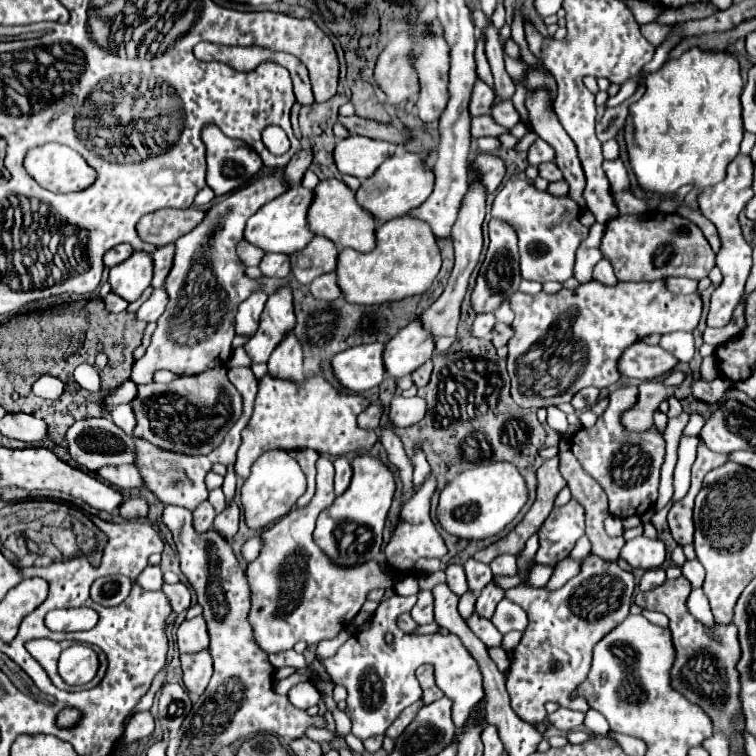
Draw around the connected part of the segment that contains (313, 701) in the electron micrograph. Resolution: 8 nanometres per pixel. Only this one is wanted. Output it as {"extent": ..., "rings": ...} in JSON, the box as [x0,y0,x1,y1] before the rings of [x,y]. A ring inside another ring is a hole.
{"extent":[288,683,320,709],"rings":[[[298,683],[288,691],[288,699],[298,709],[308,709],[312,705],[318,705],[320,693],[316,693],[316,687],[312,683]]]}

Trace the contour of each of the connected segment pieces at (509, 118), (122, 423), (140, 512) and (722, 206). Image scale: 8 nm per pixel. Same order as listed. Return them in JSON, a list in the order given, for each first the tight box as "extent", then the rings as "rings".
[{"extent":[492,101,520,129],"rings":[[[502,101],[502,103],[492,105],[492,119],[494,119],[498,125],[506,127],[506,129],[514,127],[514,125],[520,121],[520,117],[518,117],[512,101]]]},{"extent":[106,405,136,435],"rings":[[[116,405],[106,413],[108,419],[112,419],[120,429],[124,429],[128,435],[132,435],[134,427],[136,427],[136,415],[132,405]]]},{"extent":[118,499,148,519],"rings":[[[126,499],[118,507],[122,519],[144,519],[148,515],[148,505],[144,499]]]},{"extent":[698,153,754,327],"rings":[[[740,153],[738,157],[734,157],[730,161],[726,179],[720,185],[712,185],[712,187],[702,189],[700,195],[698,195],[698,207],[700,207],[700,211],[718,229],[720,251],[716,253],[716,267],[724,275],[724,281],[712,293],[712,303],[710,303],[710,311],[708,311],[708,327],[724,327],[724,325],[730,323],[732,313],[734,313],[734,309],[738,307],[738,303],[742,299],[744,285],[746,285],[746,279],[748,279],[750,269],[752,269],[752,247],[744,241],[742,231],[740,231],[740,223],[738,223],[738,215],[744,211],[744,207],[748,205],[748,201],[754,197],[754,191],[752,191],[752,173],[754,173],[754,165],[752,165],[750,157],[746,157],[746,155]]]}]

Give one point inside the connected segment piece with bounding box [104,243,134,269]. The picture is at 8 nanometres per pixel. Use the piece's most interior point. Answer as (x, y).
(121, 252)

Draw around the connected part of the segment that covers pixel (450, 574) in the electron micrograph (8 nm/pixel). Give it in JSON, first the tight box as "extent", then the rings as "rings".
{"extent":[446,565,468,595],"rings":[[[448,565],[446,567],[446,583],[448,583],[448,587],[456,595],[462,595],[468,589],[466,575],[464,575],[464,567],[462,565]]]}

